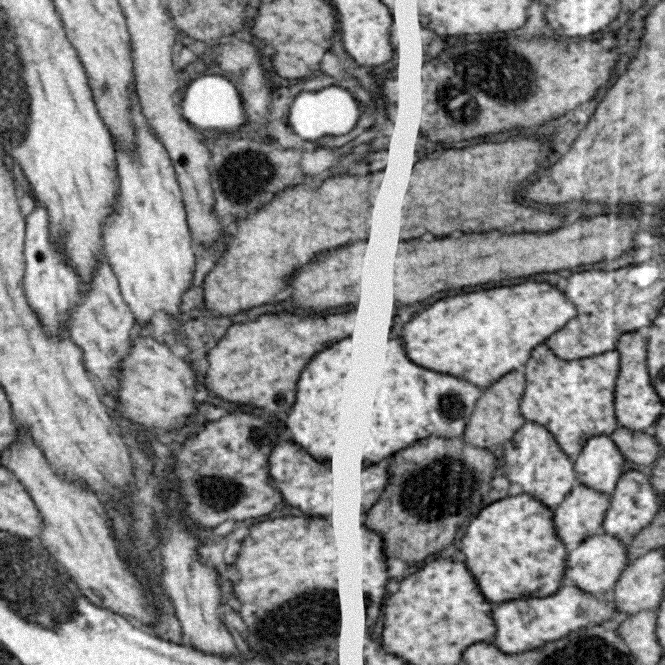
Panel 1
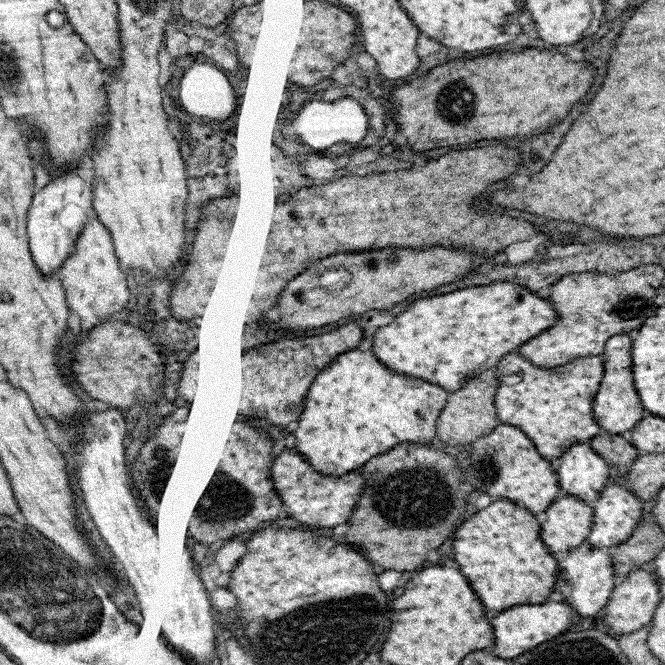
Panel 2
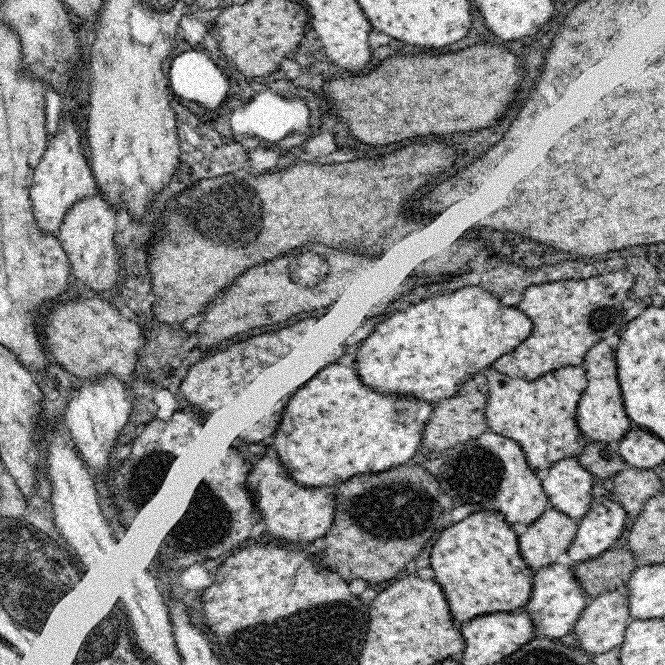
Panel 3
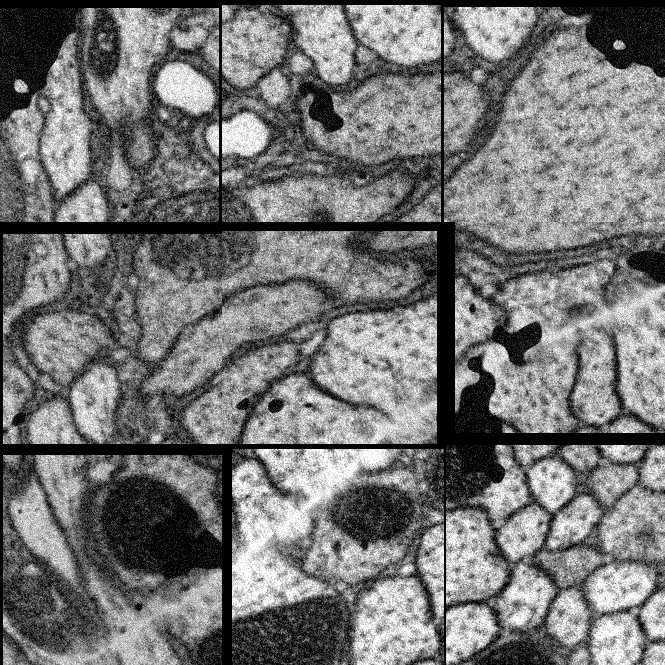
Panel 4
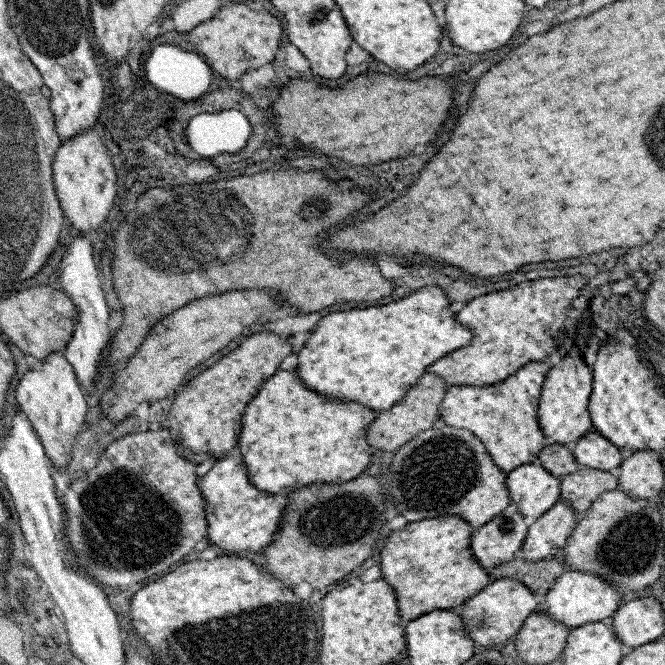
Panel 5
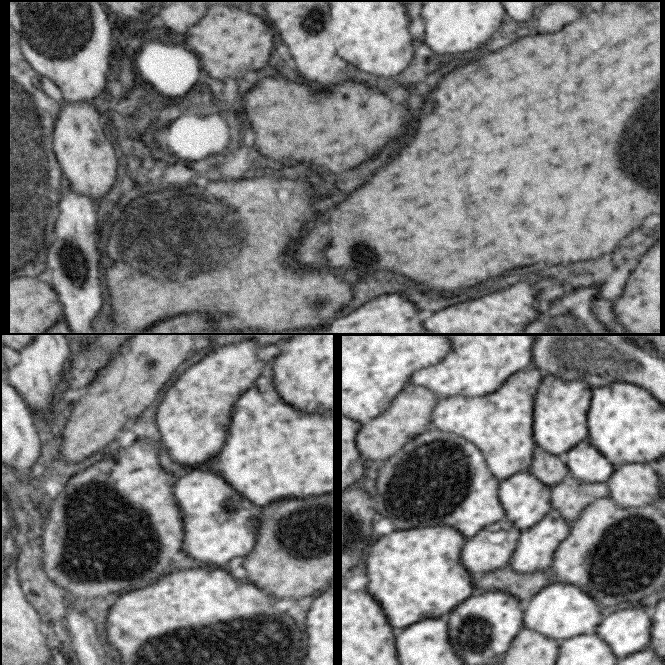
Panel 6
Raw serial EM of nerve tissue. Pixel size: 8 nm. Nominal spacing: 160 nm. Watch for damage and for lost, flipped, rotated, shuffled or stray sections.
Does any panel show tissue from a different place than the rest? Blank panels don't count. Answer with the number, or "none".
none

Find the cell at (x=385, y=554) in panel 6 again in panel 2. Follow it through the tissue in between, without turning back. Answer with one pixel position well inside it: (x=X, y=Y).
(x=501, y=554)

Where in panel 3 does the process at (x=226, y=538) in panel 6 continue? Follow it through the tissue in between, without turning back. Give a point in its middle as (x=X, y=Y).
(x=298, y=515)

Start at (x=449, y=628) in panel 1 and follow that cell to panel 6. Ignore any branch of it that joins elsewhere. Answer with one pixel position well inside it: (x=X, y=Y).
(x=353, y=641)

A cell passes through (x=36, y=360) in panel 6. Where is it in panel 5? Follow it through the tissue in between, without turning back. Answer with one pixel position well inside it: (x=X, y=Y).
(x=50, y=398)

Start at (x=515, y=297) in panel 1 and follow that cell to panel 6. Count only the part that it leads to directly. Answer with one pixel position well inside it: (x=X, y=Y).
(x=356, y=370)

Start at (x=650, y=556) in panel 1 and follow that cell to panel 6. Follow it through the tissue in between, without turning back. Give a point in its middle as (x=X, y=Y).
(x=532, y=656)

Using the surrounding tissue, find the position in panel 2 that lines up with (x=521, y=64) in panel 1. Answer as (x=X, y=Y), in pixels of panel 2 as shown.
(x=530, y=68)

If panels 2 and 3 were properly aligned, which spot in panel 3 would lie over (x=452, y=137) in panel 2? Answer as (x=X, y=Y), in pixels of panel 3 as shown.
(x=421, y=126)

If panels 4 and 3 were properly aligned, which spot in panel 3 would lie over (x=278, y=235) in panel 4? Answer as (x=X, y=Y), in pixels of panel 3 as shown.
(x=281, y=216)

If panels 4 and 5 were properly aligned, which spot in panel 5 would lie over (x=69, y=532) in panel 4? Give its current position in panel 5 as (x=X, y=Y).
(x=71, y=518)

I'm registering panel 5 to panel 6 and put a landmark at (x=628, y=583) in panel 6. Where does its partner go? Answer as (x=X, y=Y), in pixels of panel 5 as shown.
(x=619, y=580)

